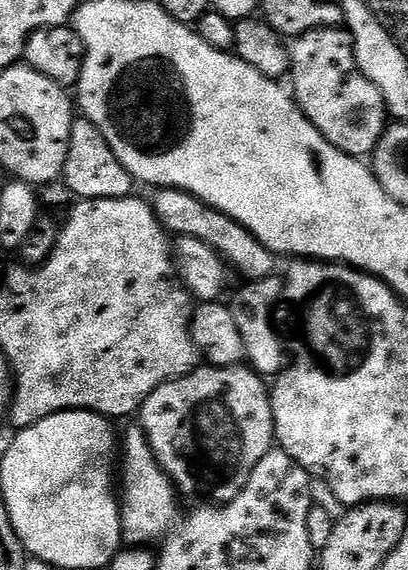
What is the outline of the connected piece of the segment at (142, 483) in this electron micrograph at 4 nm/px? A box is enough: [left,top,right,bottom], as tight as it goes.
[120,424,179,548]

